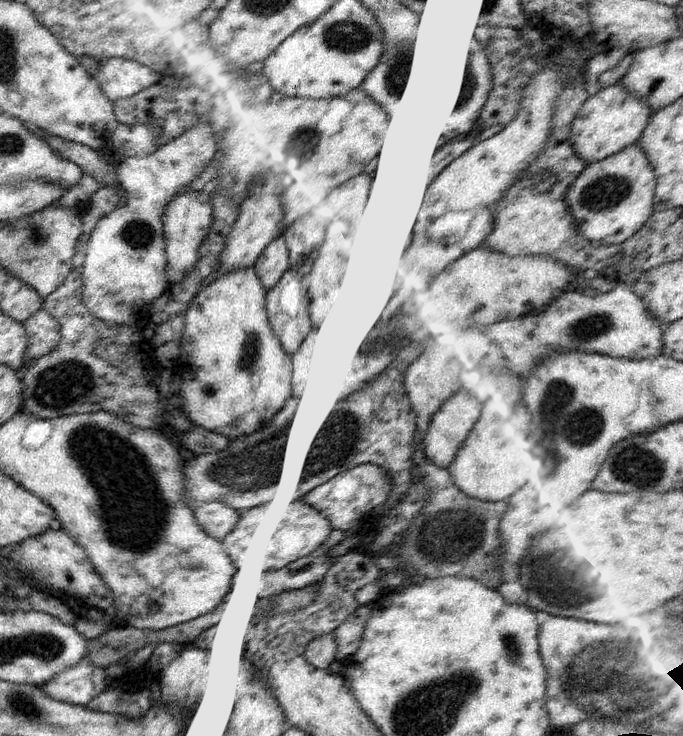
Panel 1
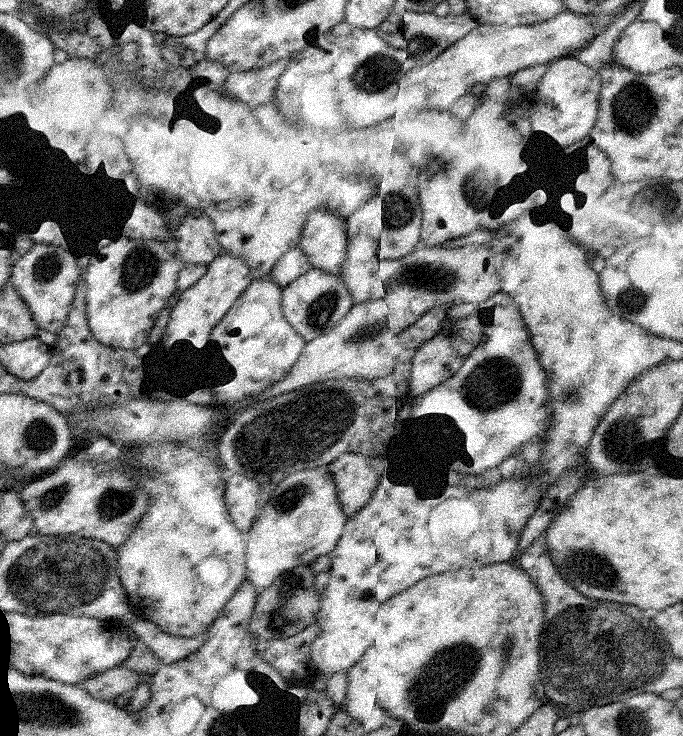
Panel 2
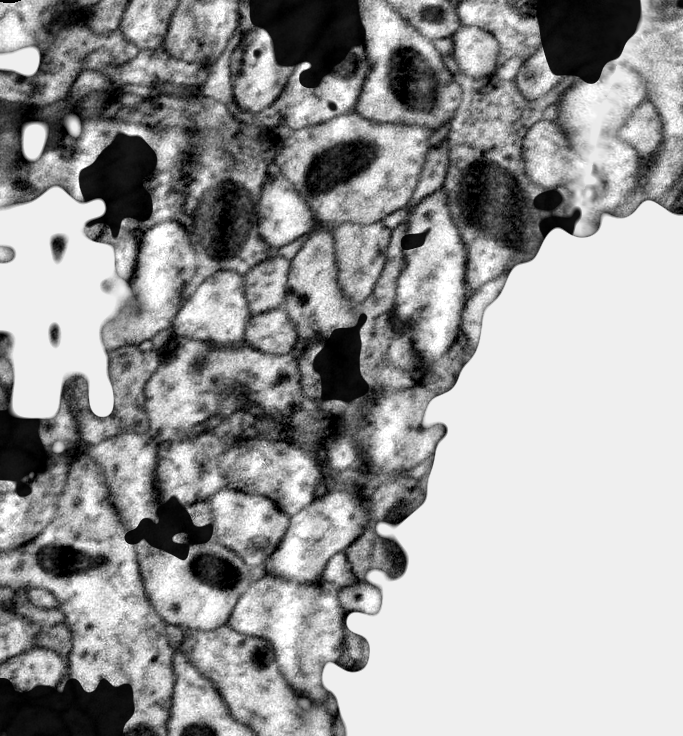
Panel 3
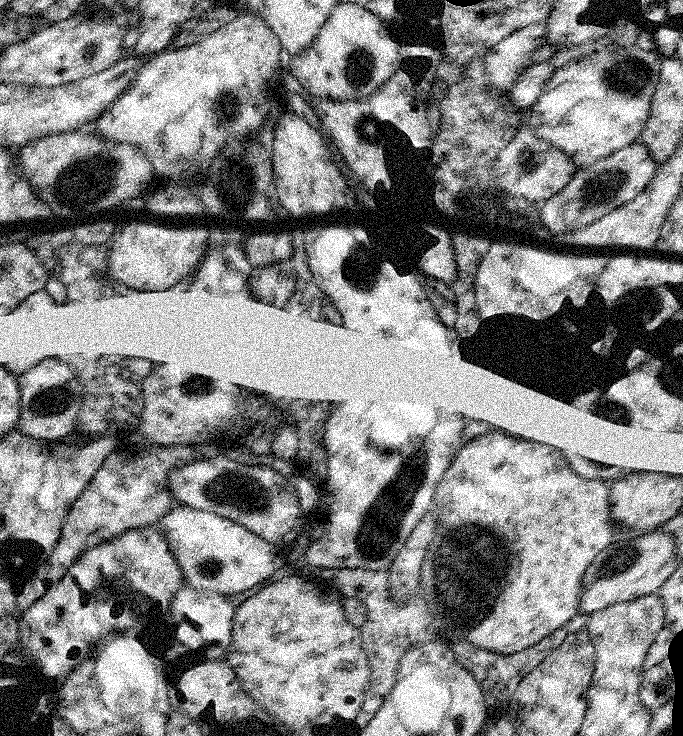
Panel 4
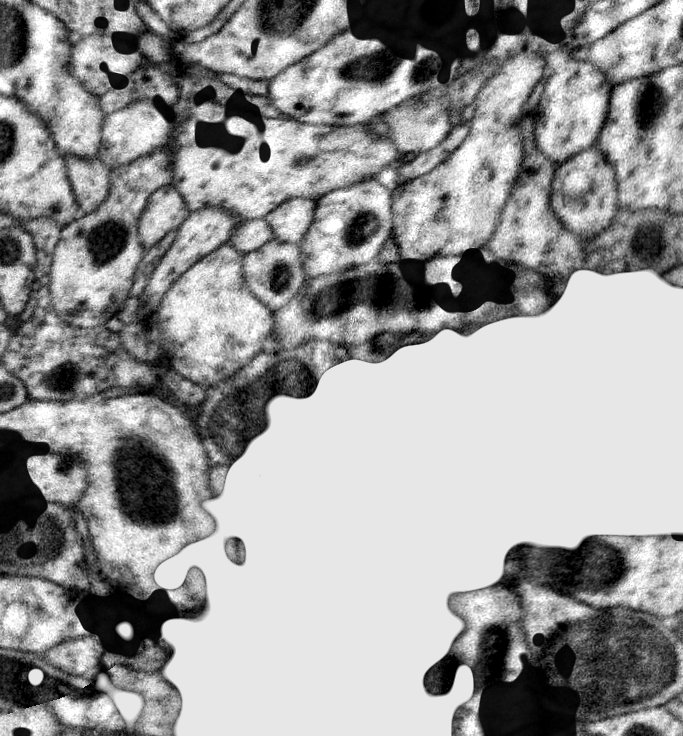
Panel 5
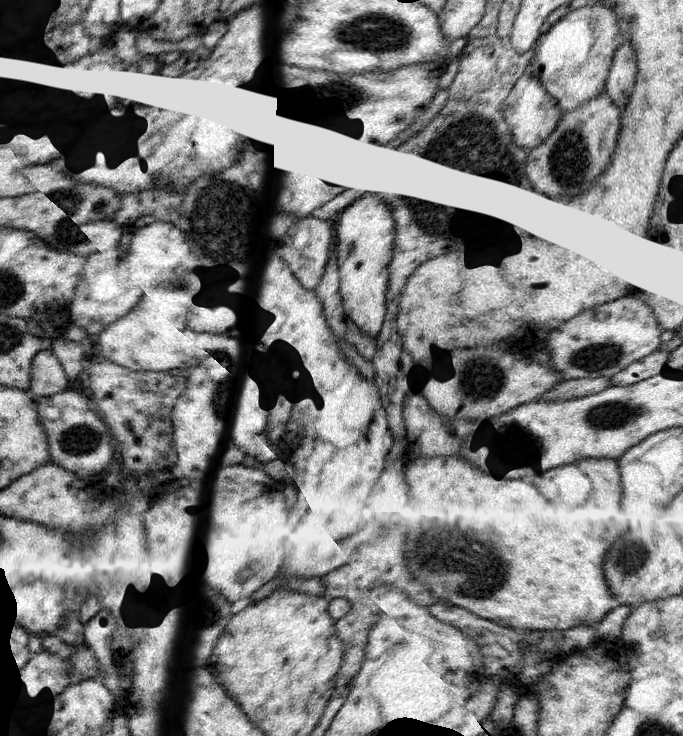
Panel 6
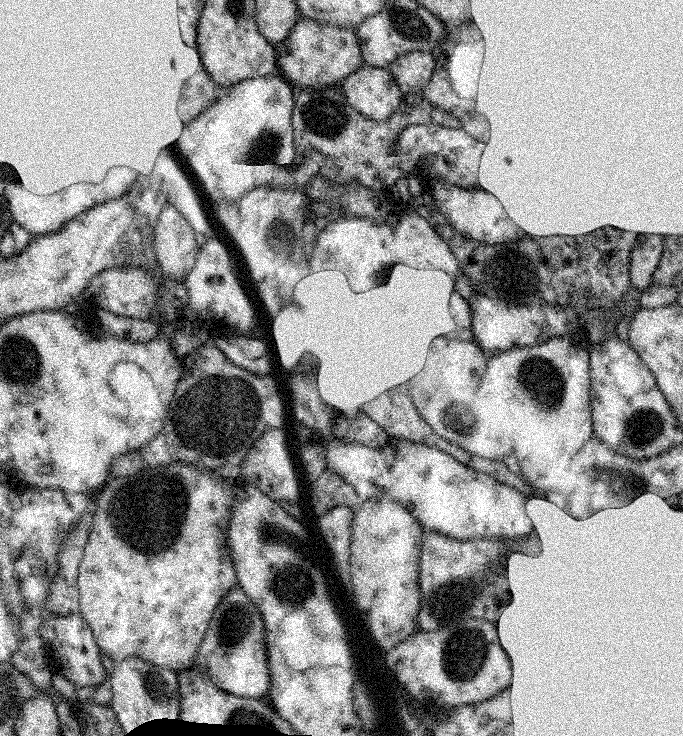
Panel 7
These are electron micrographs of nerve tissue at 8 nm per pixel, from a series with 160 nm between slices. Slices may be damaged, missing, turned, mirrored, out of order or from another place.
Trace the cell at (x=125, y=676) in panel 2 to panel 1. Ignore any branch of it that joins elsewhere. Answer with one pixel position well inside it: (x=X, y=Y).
(x=81, y=685)

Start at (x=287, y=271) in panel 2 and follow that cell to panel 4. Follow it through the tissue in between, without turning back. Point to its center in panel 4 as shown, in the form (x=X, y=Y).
(x=275, y=241)

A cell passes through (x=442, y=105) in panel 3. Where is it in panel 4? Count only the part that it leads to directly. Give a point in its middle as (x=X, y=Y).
(x=360, y=47)

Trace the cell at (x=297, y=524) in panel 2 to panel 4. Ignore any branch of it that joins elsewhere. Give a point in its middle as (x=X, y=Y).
(x=217, y=556)

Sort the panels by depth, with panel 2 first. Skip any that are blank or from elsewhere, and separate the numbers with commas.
2, 5, 1, 7, 3, 6, 4

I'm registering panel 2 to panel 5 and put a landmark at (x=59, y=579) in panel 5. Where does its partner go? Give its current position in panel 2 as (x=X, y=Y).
(x=85, y=614)

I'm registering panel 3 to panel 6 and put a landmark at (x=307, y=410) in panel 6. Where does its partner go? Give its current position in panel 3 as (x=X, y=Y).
(x=346, y=409)

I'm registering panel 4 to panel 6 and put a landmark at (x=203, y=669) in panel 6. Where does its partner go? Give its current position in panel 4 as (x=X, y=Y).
(x=226, y=652)

